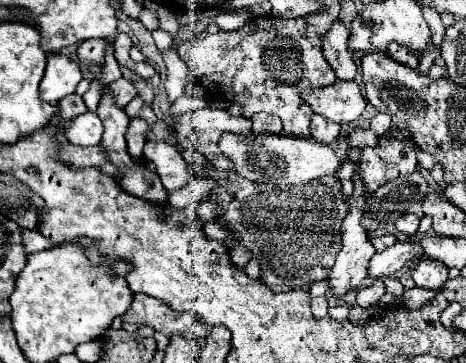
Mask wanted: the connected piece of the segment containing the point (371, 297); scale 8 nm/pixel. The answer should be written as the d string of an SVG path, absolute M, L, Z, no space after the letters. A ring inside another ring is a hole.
M375 280L370 286L359 290L356 302L361 308L368 309L370 306L376 305L385 293L386 287L384 283Z

